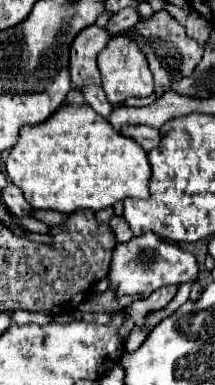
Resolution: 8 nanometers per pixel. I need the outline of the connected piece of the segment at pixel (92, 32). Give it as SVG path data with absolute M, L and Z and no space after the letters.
M89 25L73 39L71 55L69 55L69 75L71 75L71 83L75 89L83 85L101 83L97 55L99 51L105 49L109 39L111 37L107 35L107 31L97 25Z

